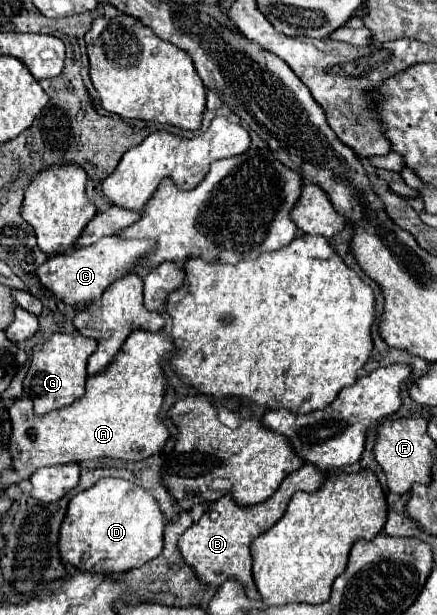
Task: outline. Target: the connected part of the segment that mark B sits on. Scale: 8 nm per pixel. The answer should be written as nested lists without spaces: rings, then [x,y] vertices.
[[[304,463],[298,471],[290,473],[280,489],[266,499],[264,503],[258,503],[254,507],[240,507],[232,501],[232,495],[226,493],[224,497],[220,497],[218,501],[210,503],[206,513],[200,517],[198,523],[194,523],[178,541],[178,549],[184,557],[184,561],[194,569],[196,577],[200,583],[206,583],[208,587],[218,589],[224,581],[234,579],[238,583],[242,583],[242,587],[246,589],[246,595],[250,599],[260,599],[260,593],[252,581],[252,557],[250,557],[250,543],[266,533],[272,525],[276,525],[276,521],[282,519],[282,515],[286,513],[288,501],[296,491],[316,491],[322,481],[324,481],[326,473],[316,469],[314,465]]]

